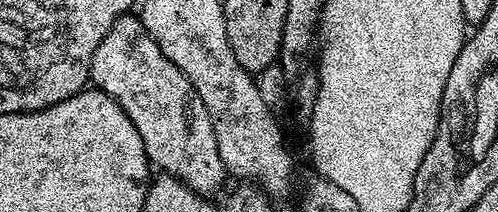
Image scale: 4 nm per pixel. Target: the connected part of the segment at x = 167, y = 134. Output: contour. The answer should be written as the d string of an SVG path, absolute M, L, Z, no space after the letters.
M122 16L115 20L107 36L103 36L99 48L95 48L89 76L96 89L107 92L107 96L114 98L127 112L135 128L139 129L139 136L143 139L148 158L154 167L159 166L163 169L160 171L187 183L192 190L202 196L212 195L211 192L222 184L224 178L227 178L206 104L203 100L199 100L199 92L195 92L191 80L187 80L187 76L183 76L183 72L175 68L175 64L171 64L167 56L163 56L159 44L155 44L140 17Z

